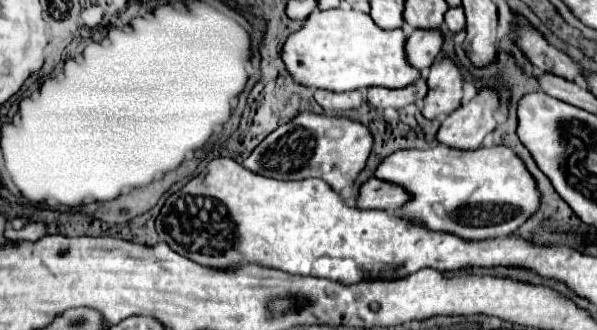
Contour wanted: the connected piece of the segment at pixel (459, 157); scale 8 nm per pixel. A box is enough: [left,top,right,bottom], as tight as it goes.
[374,144,540,240]

